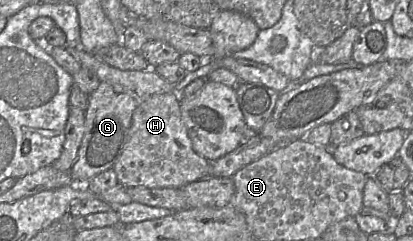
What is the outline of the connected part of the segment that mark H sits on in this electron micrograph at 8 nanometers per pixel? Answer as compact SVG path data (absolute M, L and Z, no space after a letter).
M174 90L155 94L137 105L128 140L113 166L120 187L176 188L210 176L211 162L196 153L182 120L180 98Z

